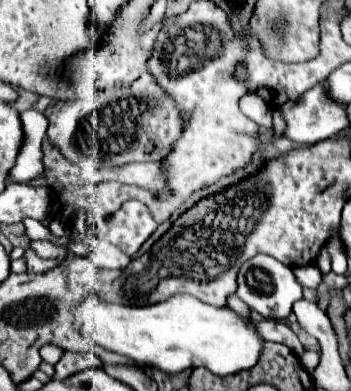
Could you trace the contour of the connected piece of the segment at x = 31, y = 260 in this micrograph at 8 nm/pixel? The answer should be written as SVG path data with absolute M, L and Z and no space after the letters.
M26 250L24 252L24 260L26 260L26 268L28 272L46 272L48 268L54 268L56 266L56 260L42 260L36 256L34 250Z

